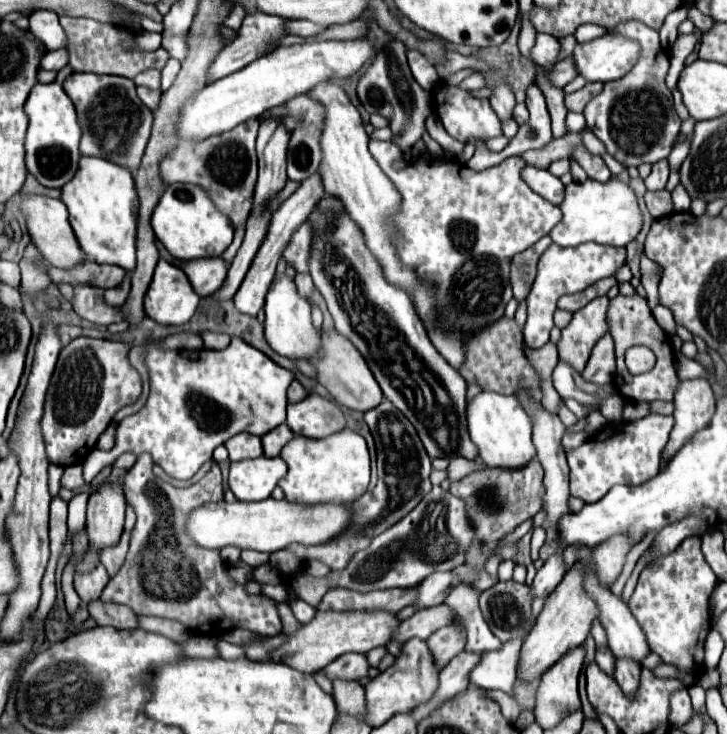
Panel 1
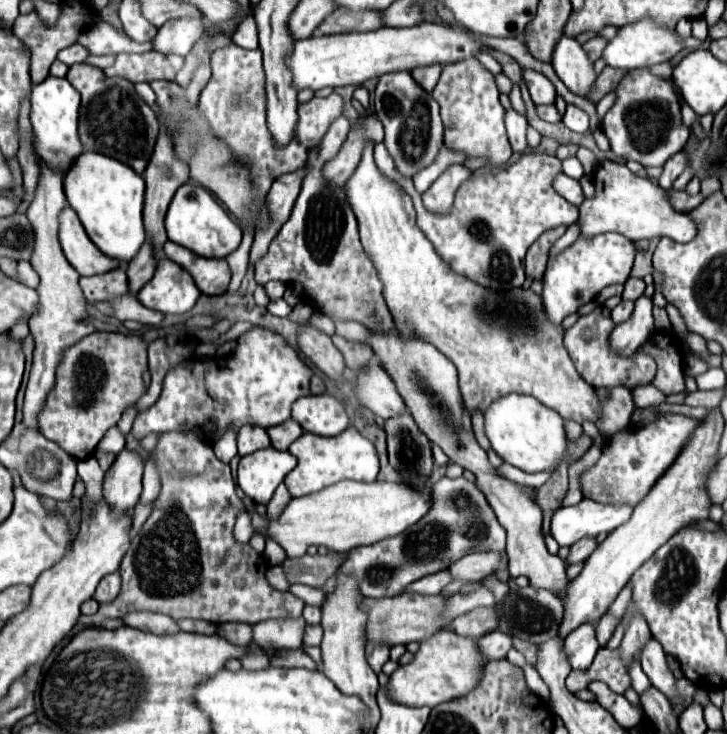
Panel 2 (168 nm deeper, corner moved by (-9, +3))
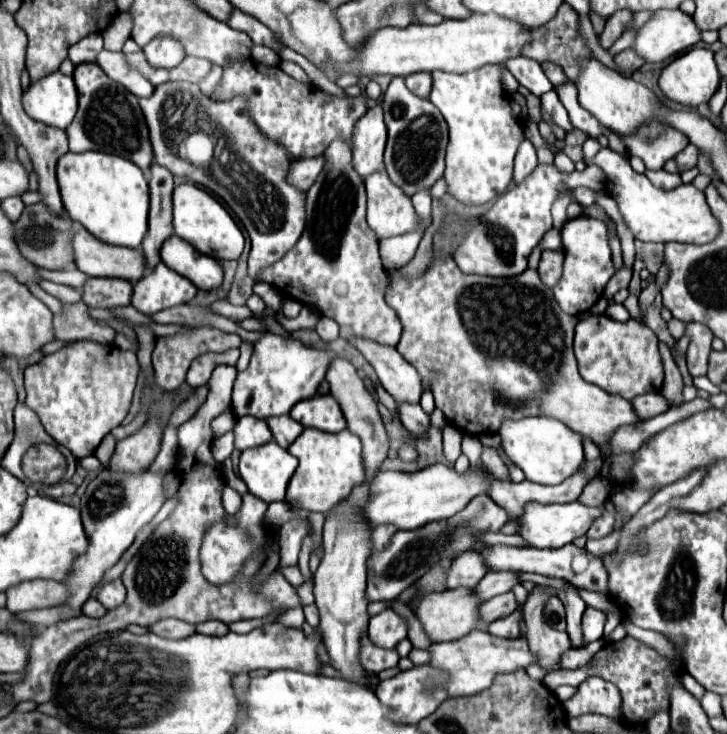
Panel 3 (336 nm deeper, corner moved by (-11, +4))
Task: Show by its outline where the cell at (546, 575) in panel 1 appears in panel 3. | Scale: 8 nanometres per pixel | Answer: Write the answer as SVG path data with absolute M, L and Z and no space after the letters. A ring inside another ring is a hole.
M604 509L604 517L598 517L592 523L592 527L588 529L588 537L590 539L598 539L598 537L608 535L612 529L614 529L614 513L608 511L608 509Z

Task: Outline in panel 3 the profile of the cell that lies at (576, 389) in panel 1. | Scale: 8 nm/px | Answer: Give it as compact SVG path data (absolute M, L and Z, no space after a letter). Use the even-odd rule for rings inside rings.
M648 393L648 395L640 395L636 399L632 399L632 405L638 413L638 417L644 421L644 419L652 419L664 411L668 411L668 403L666 399L660 395L660 393Z

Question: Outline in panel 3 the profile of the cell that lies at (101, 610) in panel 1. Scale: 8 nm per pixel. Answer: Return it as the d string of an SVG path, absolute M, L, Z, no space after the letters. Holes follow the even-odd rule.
M164 619L164 621L154 623L150 627L150 631L160 637L166 637L166 639L184 639L184 637L190 637L196 633L196 625L180 621L180 619Z

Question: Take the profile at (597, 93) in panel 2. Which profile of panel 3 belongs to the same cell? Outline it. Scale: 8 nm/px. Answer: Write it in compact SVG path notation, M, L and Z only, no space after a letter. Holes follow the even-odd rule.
M632 49L620 51L620 53L614 57L614 61L616 61L616 65L624 71L626 77L630 77L638 67L644 65L644 61L642 61L640 57L636 57L636 51L632 51Z

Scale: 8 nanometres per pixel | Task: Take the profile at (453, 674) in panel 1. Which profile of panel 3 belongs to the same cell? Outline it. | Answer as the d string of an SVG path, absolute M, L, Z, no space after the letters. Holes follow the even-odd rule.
M516 609L508 617L492 621L492 625L488 625L488 631L496 637L520 637L520 619L522 619L522 609Z

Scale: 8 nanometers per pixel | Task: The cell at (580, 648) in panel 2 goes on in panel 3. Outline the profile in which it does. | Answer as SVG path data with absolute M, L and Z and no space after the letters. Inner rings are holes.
M586 607L584 617L582 617L582 631L584 631L586 643L596 641L596 639L602 637L604 623L606 623L606 613L602 613L602 611L594 609L594 607Z

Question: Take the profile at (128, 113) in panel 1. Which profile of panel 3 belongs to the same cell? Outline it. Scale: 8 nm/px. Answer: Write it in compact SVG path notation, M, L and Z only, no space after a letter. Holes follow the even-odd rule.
M98 63L76 65L74 83L78 89L78 113L66 129L70 151L72 153L102 151L102 153L120 155L136 163L146 173L154 159L154 153L152 153L148 127L144 123L144 115L138 105L138 99L132 93L128 93L124 85L106 77L106 73L98 67Z

